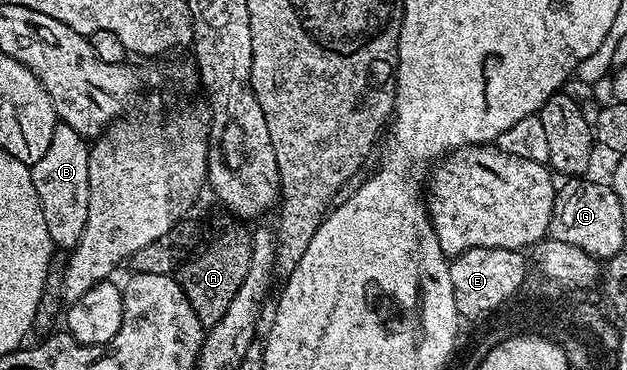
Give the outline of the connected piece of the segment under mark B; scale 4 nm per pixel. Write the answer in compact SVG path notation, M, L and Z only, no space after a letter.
M56 125L53 140L49 140L49 148L45 148L45 156L32 164L33 188L37 188L37 200L41 204L41 212L45 212L45 228L49 228L52 247L59 246L64 252L74 250L79 242L81 232L85 228L85 220L89 216L89 149L88 139L81 137L76 130L68 126Z

